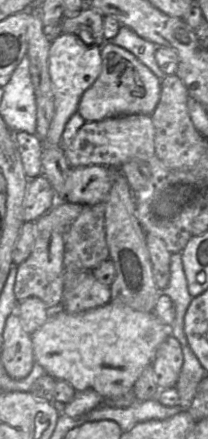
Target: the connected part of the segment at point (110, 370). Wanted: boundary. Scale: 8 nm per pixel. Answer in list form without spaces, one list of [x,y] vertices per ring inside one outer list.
[[[113,301],[80,313],[69,313],[64,308],[51,310],[51,312],[52,313],[47,321],[38,330],[31,334],[35,361],[45,369],[47,374],[51,375],[56,380],[64,380],[68,382],[77,392],[94,390],[100,394],[105,401],[113,400],[126,392],[133,390],[133,387],[143,370],[152,364],[161,343],[170,335],[170,326],[166,326],[155,313],[138,311],[129,306],[118,304]]]

